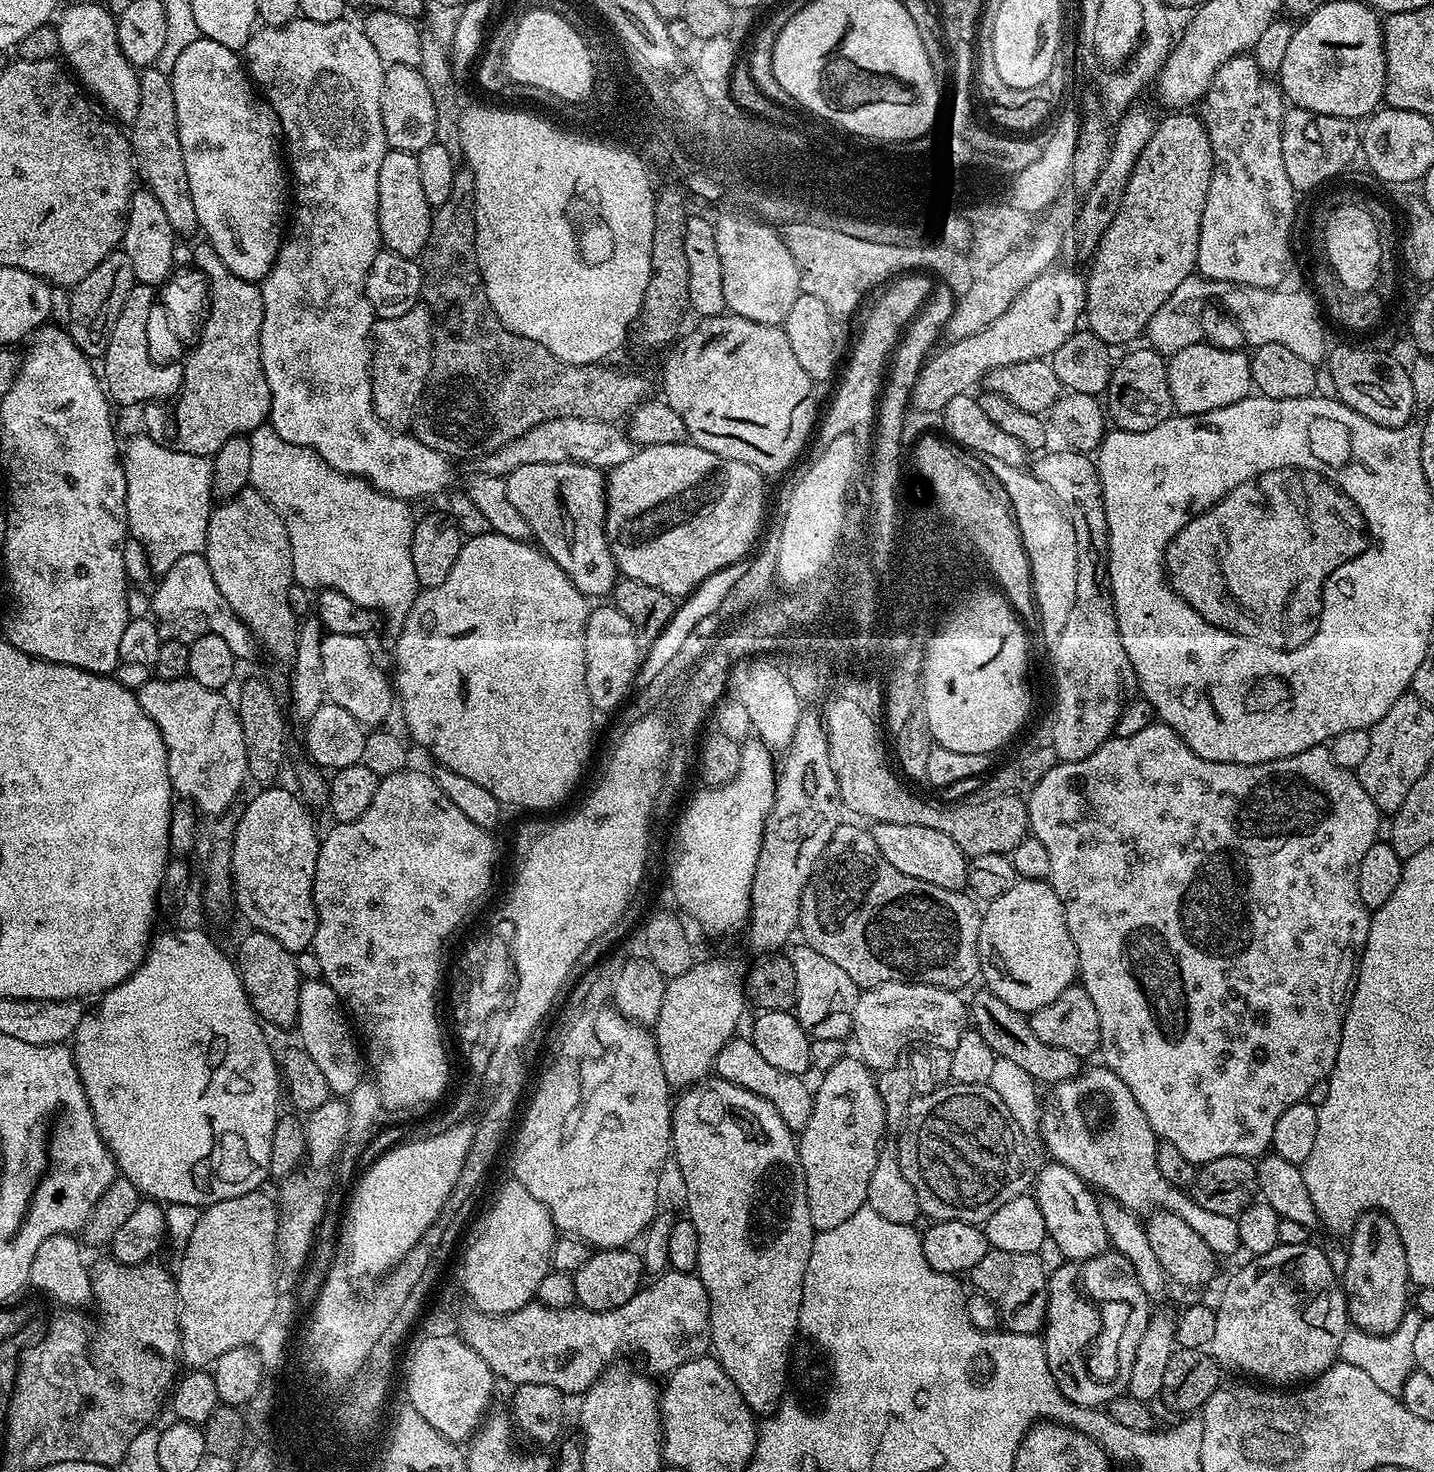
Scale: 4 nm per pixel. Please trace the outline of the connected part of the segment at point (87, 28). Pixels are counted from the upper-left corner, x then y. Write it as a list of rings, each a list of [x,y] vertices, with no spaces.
[[[72,4],[66,8],[59,13],[60,24],[55,25],[60,56],[68,59],[67,67],[74,73],[75,79],[97,101],[100,99],[104,103],[103,111],[113,121],[130,126],[134,118],[138,118],[140,72],[135,64],[129,62],[126,54],[122,54],[122,46],[118,46],[116,16],[100,4]]]

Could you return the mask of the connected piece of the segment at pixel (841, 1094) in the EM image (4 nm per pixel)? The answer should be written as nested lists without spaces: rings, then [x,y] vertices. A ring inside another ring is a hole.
[[[848,1054],[843,1060],[834,1062],[834,1066],[830,1066],[830,1070],[819,1079],[820,1085],[815,1085],[814,1088],[810,1122],[806,1122],[799,1133],[798,1147],[806,1178],[806,1198],[810,1202],[810,1222],[816,1232],[825,1232],[834,1230],[834,1226],[846,1222],[850,1214],[865,1207],[870,1174],[874,1174],[874,1166],[878,1166],[878,1158],[882,1155],[880,1143],[884,1140],[884,1127],[889,1121],[884,1113],[882,1098],[878,1094],[873,1070],[855,1055]]]

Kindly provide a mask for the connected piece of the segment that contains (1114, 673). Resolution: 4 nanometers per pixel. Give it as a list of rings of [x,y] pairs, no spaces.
[[[1092,572],[1085,573],[1079,586],[1075,608],[1070,609],[1066,626],[1061,637],[1056,640],[1052,652],[1052,676],[1056,679],[1056,717],[1052,720],[1052,739],[1050,745],[1060,762],[1078,762],[1098,746],[1107,742],[1116,731],[1116,723],[1122,710],[1137,695],[1134,666],[1130,666],[1130,657],[1126,655],[1126,646],[1122,646],[1122,634],[1118,634],[1118,618],[1112,601],[1112,591],[1100,586],[1098,578]]]

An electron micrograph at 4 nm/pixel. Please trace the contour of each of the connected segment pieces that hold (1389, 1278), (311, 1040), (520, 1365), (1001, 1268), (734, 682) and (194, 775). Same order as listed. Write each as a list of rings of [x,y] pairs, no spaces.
[[[1279,1243],[1274,1250],[1249,1259],[1249,1264],[1242,1265],[1229,1278],[1220,1296],[1220,1304],[1215,1305],[1214,1338],[1210,1345],[1212,1357],[1221,1369],[1245,1372],[1248,1375],[1245,1377],[1255,1378],[1268,1386],[1296,1386],[1315,1380],[1329,1366],[1337,1363],[1342,1338],[1350,1327],[1348,1308],[1352,1311],[1351,1323],[1376,1336],[1393,1332],[1398,1322],[1402,1322],[1404,1313],[1410,1308],[1410,1281],[1404,1248],[1400,1252],[1349,1251],[1346,1256],[1348,1269],[1344,1272],[1344,1280],[1348,1283],[1347,1300],[1336,1281],[1336,1272],[1327,1254],[1315,1248],[1314,1244]]]
[[[322,978],[315,979],[305,979],[300,985],[295,1027],[300,1036],[300,1046],[304,1052],[310,1054],[310,1058],[317,1063],[318,1070],[325,1075],[329,1091],[337,1097],[344,1098],[364,1080],[366,1064],[343,1001]]]
[[[668,1270],[661,1275],[657,1275],[652,1282],[652,1285],[649,1283],[647,1286],[641,1287],[640,1291],[634,1294],[634,1298],[630,1298],[630,1302],[626,1302],[626,1306],[618,1306],[614,1310],[606,1310],[605,1312],[592,1312],[589,1308],[581,1308],[579,1306],[561,1309],[547,1308],[545,1304],[539,1302],[522,1306],[518,1310],[514,1310],[505,1316],[488,1316],[484,1312],[468,1310],[468,1313],[466,1313],[461,1320],[459,1317],[458,1332],[465,1343],[469,1344],[478,1354],[478,1358],[482,1358],[482,1362],[486,1362],[486,1366],[492,1371],[493,1377],[500,1379],[501,1376],[502,1379],[509,1380],[509,1385],[512,1386],[529,1384],[530,1382],[542,1382],[542,1386],[554,1386],[569,1397],[576,1395],[576,1397],[579,1397],[581,1394],[587,1392],[589,1386],[604,1373],[605,1368],[609,1367],[609,1365],[617,1359],[615,1356],[618,1355],[623,1348],[628,1352],[641,1352],[641,1354],[644,1355],[645,1362],[648,1363],[649,1369],[647,1368],[647,1371],[649,1373],[664,1372],[663,1374],[671,1374],[678,1366],[682,1366],[691,1360],[696,1360],[709,1351],[712,1338],[710,1334],[710,1302],[706,1294],[706,1286],[700,1281],[700,1277],[696,1272],[673,1272]]]
[[[992,1248],[982,1262],[972,1268],[970,1279],[975,1291],[994,1302],[1000,1323],[1007,1331],[1036,1334],[1043,1329],[1048,1319],[1049,1275],[1049,1269],[1045,1268],[1037,1253],[1014,1254],[1010,1250]]]
[[[749,658],[736,662],[728,672],[727,695],[742,702],[750,714],[751,731],[770,750],[787,750],[792,745],[794,732],[802,715],[802,701],[790,686],[790,678],[779,664],[771,664],[764,658]]]
[[[151,678],[136,692],[137,702],[142,706],[142,710],[146,710],[146,714],[162,734],[162,742],[168,751],[168,769],[173,793],[181,801],[191,803],[197,813],[204,816],[222,815],[235,802],[244,780],[249,779],[246,742],[240,717],[233,701],[231,704],[224,695],[223,691],[202,686],[191,678],[182,680]]]

